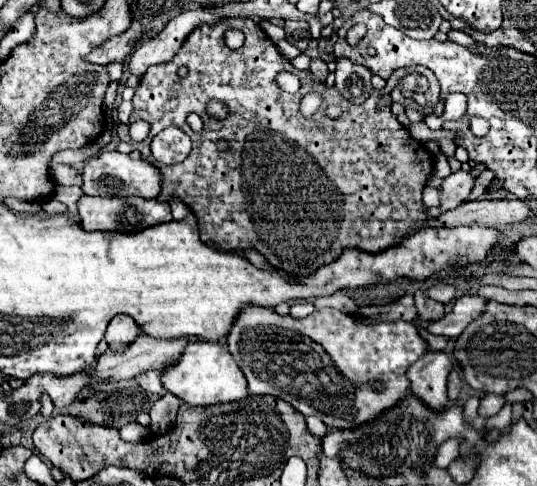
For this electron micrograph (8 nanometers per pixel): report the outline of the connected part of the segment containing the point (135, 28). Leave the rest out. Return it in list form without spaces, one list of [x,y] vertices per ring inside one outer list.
[[[134,20],[124,34],[120,34],[120,36],[116,36],[116,38],[110,38],[104,46],[96,48],[96,52],[92,52],[92,54],[88,56],[88,60],[90,60],[90,62],[96,62],[96,64],[124,62],[126,56],[132,54],[134,44],[140,40],[142,32],[144,32],[144,30],[142,30],[140,20]]]

